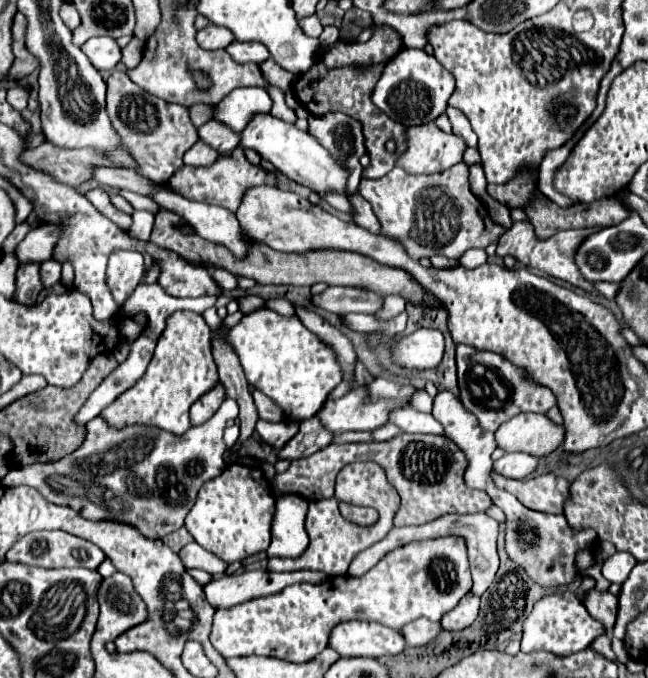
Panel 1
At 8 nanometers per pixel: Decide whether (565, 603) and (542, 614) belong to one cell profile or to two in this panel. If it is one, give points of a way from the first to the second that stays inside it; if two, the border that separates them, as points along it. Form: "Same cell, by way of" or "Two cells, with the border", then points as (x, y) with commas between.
Same cell, by way of (553, 606)

